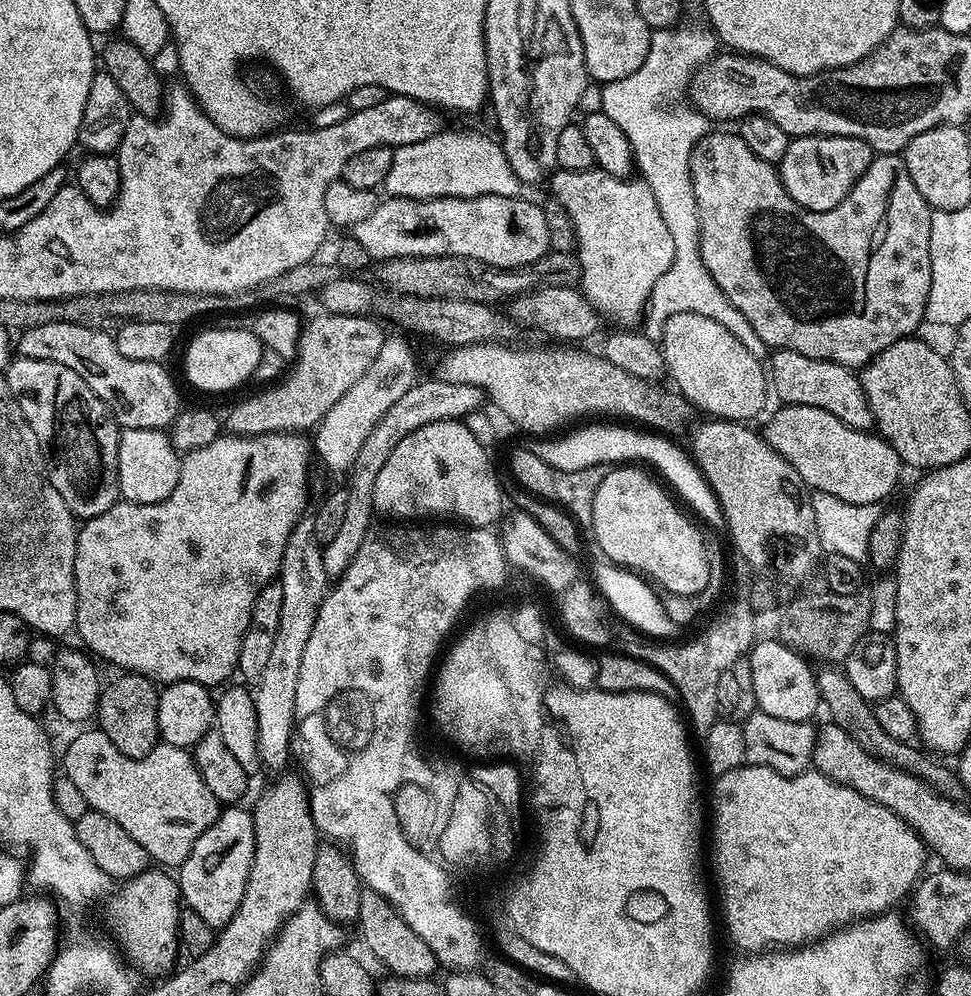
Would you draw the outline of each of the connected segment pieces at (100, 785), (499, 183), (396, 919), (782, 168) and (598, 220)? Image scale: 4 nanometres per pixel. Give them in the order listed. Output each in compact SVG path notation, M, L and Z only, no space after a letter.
M80 732L64 752L62 772L70 778L70 782L74 782L74 786L78 786L89 809L114 818L114 822L118 822L118 826L122 826L122 830L126 830L126 834L130 834L130 838L134 838L134 842L146 850L149 861L168 870L179 869L186 862L194 842L198 842L200 835L220 817L222 811L222 805L216 801L214 794L210 794L206 782L202 782L193 753L173 744L158 742L150 754L142 758L126 758L104 732Z
M441 130L422 142L410 142L392 153L390 174L386 174L383 191L389 197L401 196L411 200L437 200L443 196L450 198L474 198L475 196L519 197L522 191L520 179L510 170L510 162L504 153L504 145L499 139L491 140L480 132L447 132Z
M363 887L361 890L361 901L357 914L358 927L364 935L364 944L372 951L372 956L387 971L394 976L405 976L406 978L425 978L433 975L432 971L437 971L438 965L430 946L406 926L406 922L401 918L386 898L374 890Z
M797 136L789 139L786 154L782 154L778 165L780 181L786 186L786 194L811 212L829 212L837 208L848 196L848 191L858 182L860 175L866 171L872 161L872 147L858 138L849 136Z
M593 166L585 172L556 170L551 173L552 193L565 208L576 232L575 259L580 266L579 291L596 307L601 317L613 320L616 326L636 326L641 323L648 299L662 274L674 262L674 238L662 222L662 210L650 194L650 186L640 178L611 176Z

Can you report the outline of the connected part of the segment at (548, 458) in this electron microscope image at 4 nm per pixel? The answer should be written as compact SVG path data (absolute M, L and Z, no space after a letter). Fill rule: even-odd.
M588 422L568 431L553 435L551 438L541 439L535 445L535 452L543 462L548 462L556 470L564 471L583 470L590 466L598 466L599 463L608 463L613 466L620 466L625 462L639 462L644 466L653 464L657 468L655 471L662 477L663 483L687 505L691 515L697 521L705 520L712 528L721 527L724 524L722 506L714 490L700 473L700 467L696 465L691 455L685 449L683 452L672 441L675 439L664 434L653 434L651 431L641 430L636 426L625 426L620 422ZM623 426L628 428L623 428ZM572 430L573 432L568 432ZM564 434L565 436L560 436Z

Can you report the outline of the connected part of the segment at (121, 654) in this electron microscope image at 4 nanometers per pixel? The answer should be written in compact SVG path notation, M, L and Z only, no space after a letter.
M222 434L210 446L181 459L178 486L174 486L170 498L153 504L120 500L110 510L87 517L76 533L74 554L74 632L80 635L83 647L93 657L101 656L120 668L116 670L145 676L160 686L198 682L216 690L227 685L232 672L234 676L237 671L238 650L250 626L254 598L277 579L286 538L305 515L311 464L314 448L307 435Z

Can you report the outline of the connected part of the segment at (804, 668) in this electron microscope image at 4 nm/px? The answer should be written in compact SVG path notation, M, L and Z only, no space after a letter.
M760 638L755 641L746 659L750 662L750 674L754 674L754 698L759 711L774 714L774 718L786 718L786 722L802 722L813 719L812 715L815 714L816 708L818 712L821 707L820 691L816 685L816 672L814 668L811 668L813 665L805 657L793 648L788 648L785 644L780 643L779 639L763 640Z

